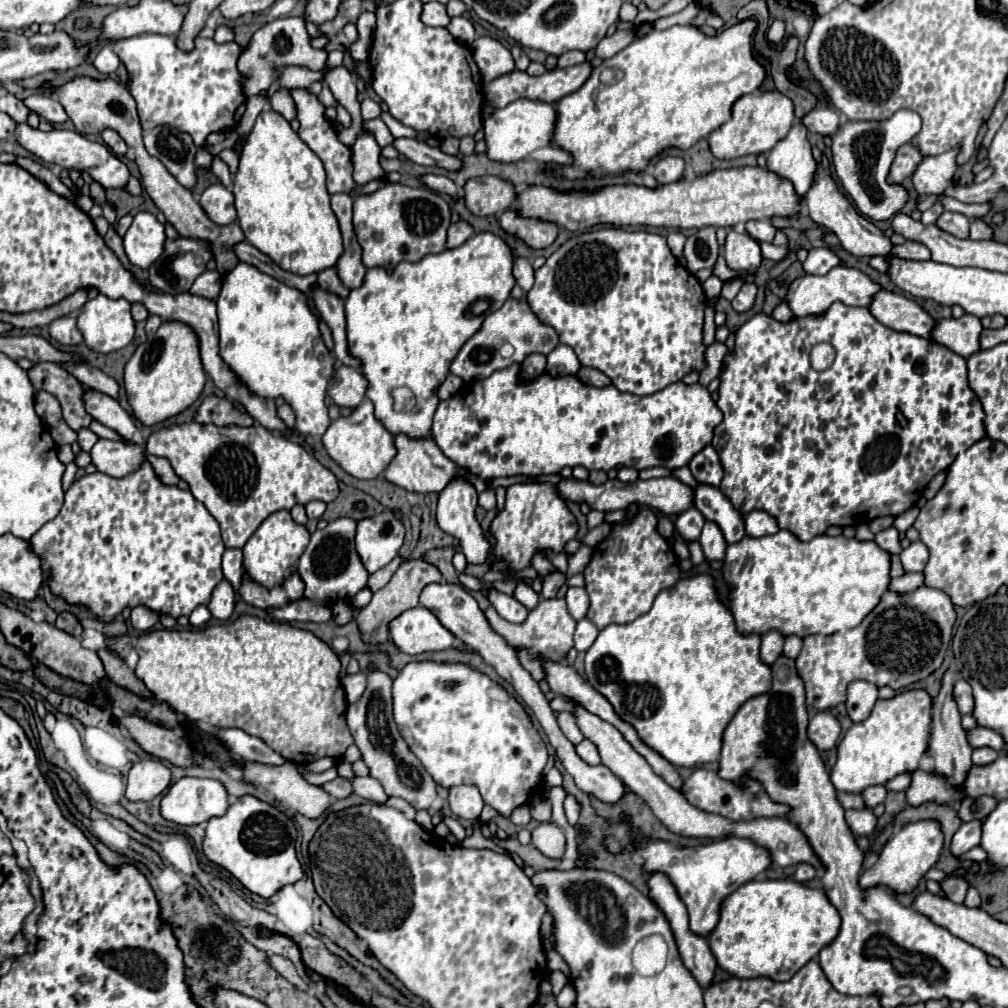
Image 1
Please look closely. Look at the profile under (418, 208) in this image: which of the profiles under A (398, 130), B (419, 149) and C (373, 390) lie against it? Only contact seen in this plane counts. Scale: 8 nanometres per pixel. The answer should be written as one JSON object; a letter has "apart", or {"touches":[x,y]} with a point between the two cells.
{"A":"apart","B":"apart","C":{"touches":[406,261]}}

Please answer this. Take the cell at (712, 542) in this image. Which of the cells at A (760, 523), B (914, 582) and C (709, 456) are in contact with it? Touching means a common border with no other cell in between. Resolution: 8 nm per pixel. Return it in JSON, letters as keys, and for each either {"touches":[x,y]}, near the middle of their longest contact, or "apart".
{"A":"apart","B":"apart","C":"apart"}

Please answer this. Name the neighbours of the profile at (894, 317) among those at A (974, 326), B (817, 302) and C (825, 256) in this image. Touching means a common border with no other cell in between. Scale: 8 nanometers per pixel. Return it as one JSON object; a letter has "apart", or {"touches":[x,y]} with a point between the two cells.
{"A":{"touches":[931,329]},"B":{"touches":[872,296]},"C":"apart"}

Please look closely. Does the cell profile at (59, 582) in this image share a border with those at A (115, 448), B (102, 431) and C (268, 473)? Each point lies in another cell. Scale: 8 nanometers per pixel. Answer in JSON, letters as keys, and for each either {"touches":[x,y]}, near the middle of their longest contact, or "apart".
{"A":{"touches":[123,475]},"B":"apart","C":{"touches":[210,515]}}

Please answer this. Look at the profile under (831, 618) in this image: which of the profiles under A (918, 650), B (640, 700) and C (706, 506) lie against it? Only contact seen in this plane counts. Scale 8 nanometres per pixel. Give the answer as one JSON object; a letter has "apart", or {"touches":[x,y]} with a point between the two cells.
{"A":{"touches":[851,627]},"B":{"touches":[736,626]},"C":{"touches":[736,541]}}

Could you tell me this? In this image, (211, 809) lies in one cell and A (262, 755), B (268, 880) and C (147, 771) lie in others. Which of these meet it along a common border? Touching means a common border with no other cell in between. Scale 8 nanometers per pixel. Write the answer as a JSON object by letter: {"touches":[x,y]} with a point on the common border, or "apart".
{"A":"apart","B":{"touches":[221,815]},"C":{"touches":[167,789]}}

